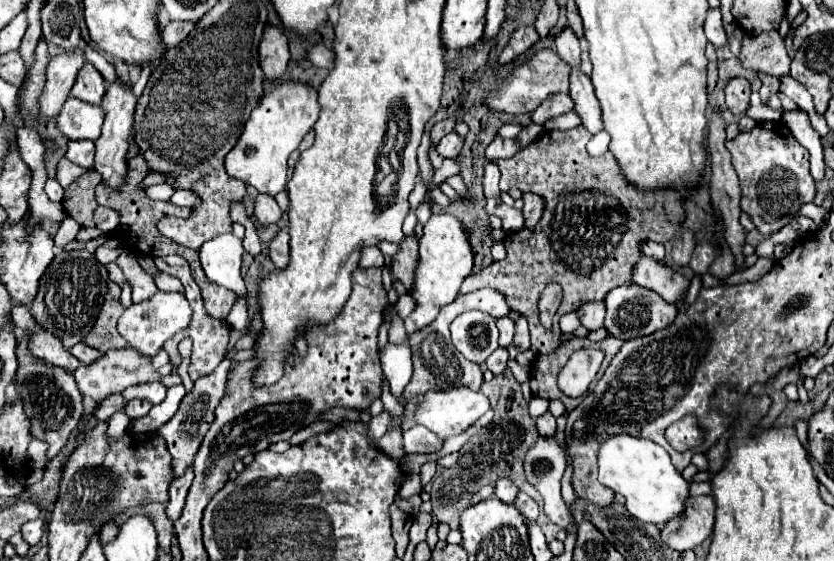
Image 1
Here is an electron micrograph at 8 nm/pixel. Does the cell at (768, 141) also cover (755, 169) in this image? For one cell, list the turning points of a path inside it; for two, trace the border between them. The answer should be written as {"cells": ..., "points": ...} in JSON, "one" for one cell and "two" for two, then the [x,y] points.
{"cells":"one","points":[[763,155]]}

